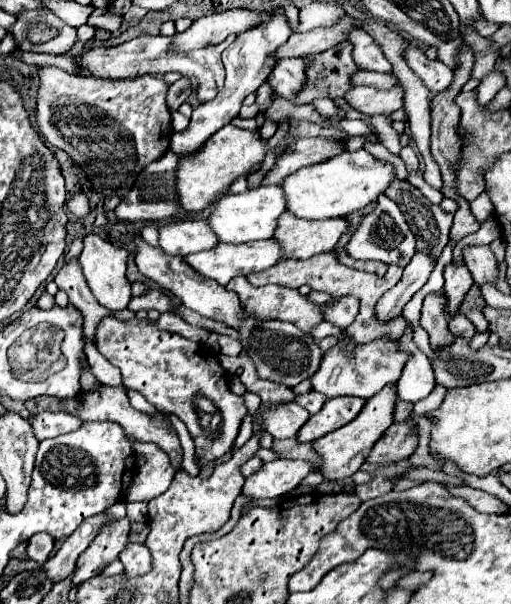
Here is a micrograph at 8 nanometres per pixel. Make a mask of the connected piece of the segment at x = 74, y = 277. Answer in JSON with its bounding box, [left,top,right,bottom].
[55,259,134,339]

